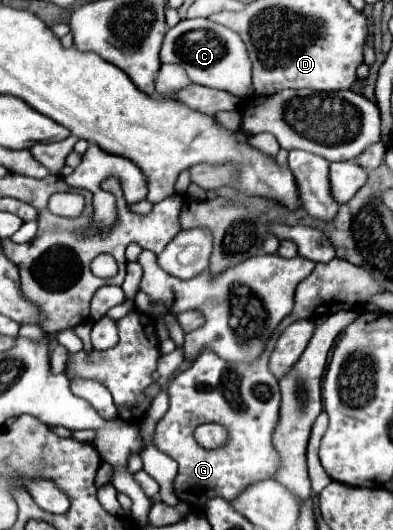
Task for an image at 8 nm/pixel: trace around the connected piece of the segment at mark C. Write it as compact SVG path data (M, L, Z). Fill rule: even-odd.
M207 18L181 20L177 26L169 28L161 48L163 64L181 64L189 74L191 82L231 92L235 96L251 96L255 90L251 86L251 60L247 56L245 44L237 32L227 26L215 24Z

